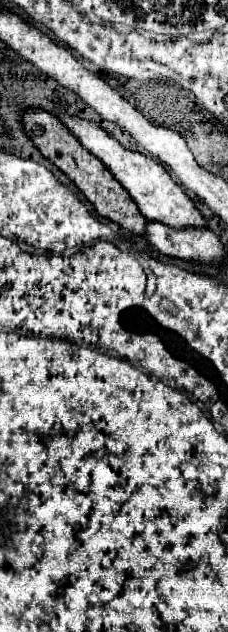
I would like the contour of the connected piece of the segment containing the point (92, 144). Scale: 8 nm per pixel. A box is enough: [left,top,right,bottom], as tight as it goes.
[62,116,208,228]

